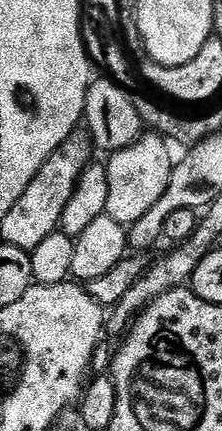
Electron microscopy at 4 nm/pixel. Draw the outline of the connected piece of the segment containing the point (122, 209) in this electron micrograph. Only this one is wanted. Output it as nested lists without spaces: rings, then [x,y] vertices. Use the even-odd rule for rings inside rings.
[[[146,131],[137,141],[124,147],[119,153],[109,154],[105,162],[108,171],[108,207],[105,216],[129,227],[144,219],[144,215],[148,215],[148,211],[152,211],[152,207],[160,203],[160,195],[168,191],[172,168],[169,147],[171,148],[167,138],[153,131]]]

